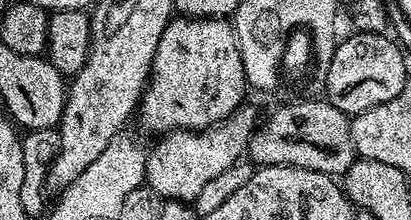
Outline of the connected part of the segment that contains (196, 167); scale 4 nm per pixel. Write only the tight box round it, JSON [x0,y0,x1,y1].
[145,105,259,203]

